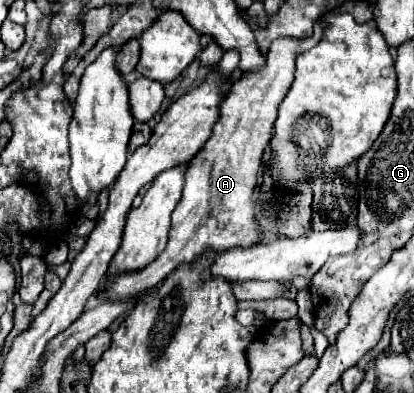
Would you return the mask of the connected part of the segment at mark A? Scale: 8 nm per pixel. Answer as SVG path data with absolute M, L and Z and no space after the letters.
M278 38L266 54L266 66L256 72L246 72L232 86L220 106L220 118L214 124L212 136L186 168L186 186L182 198L172 212L170 238L164 252L140 272L118 276L106 288L108 300L126 300L138 292L158 286L180 264L192 262L204 250L222 252L234 246L250 248L262 242L262 226L254 214L254 192L258 186L258 170L262 168L262 152L274 134L278 106L288 94L294 80L296 46L300 40Z

